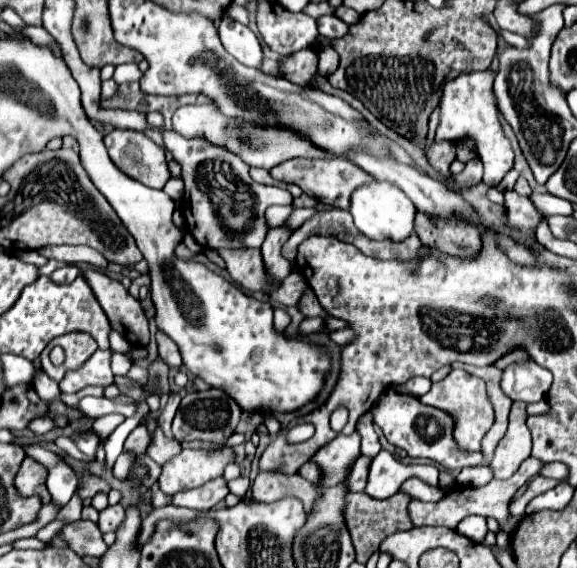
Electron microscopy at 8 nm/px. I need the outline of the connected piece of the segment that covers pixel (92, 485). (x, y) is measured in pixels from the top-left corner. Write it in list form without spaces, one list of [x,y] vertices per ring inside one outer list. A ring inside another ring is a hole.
[[[85,475],[85,479],[83,479],[83,481],[79,483],[79,487],[77,487],[77,493],[79,493],[83,499],[91,499],[91,497],[93,497],[95,493],[99,493],[99,491],[109,493],[109,485],[107,485],[105,481],[93,477],[93,475]]]

